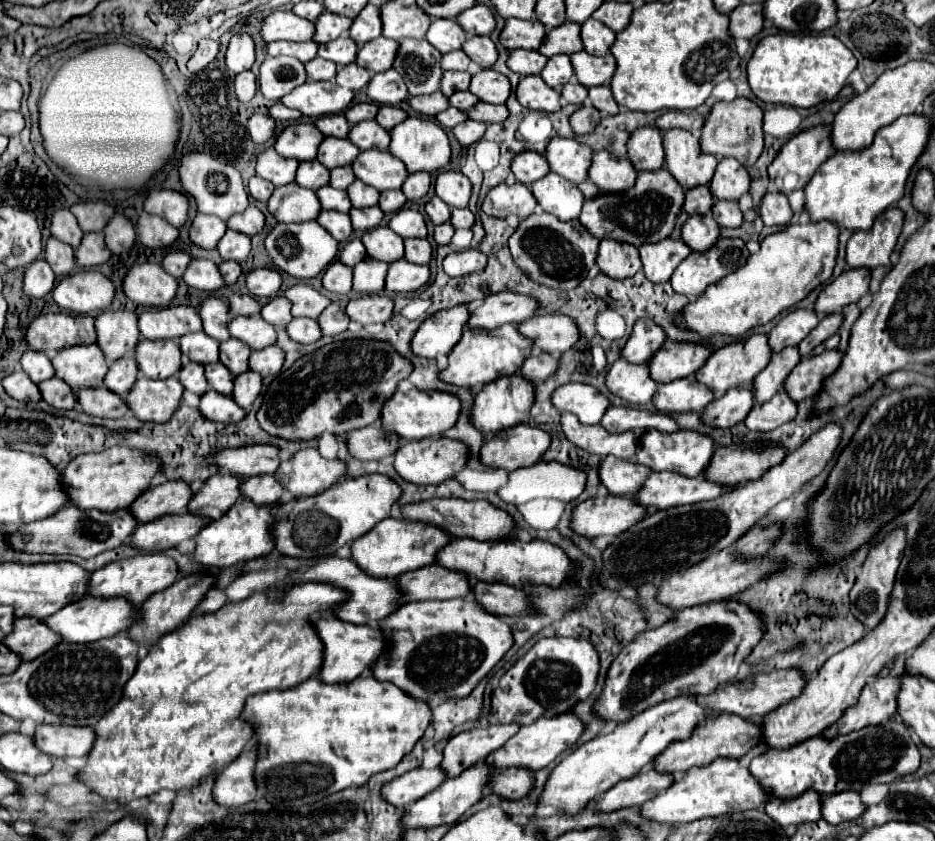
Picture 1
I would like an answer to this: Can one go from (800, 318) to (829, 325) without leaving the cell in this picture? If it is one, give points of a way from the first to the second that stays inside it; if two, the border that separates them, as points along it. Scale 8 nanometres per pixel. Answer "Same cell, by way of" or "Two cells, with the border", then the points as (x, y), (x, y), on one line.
Two cells, with the border (798, 345), (817, 327), (820, 315)

